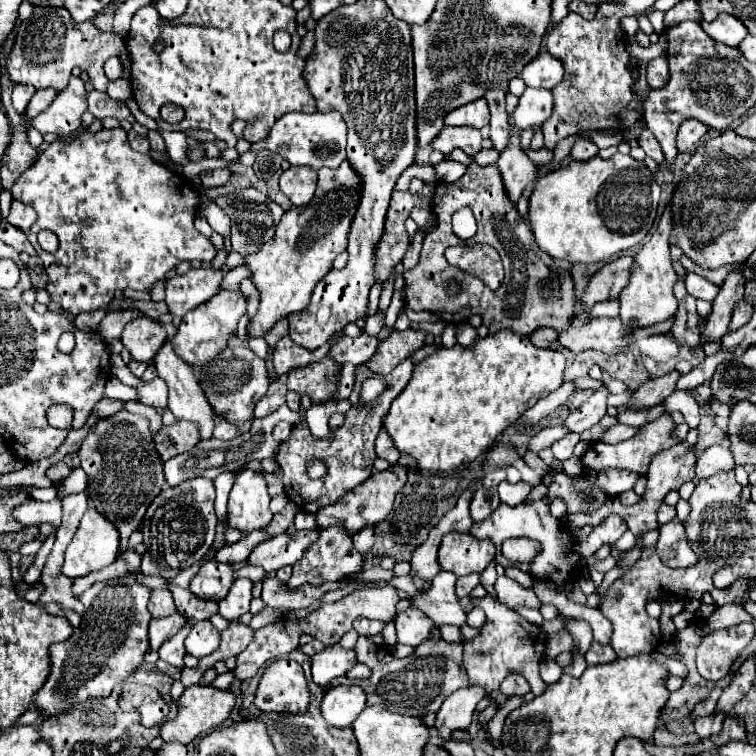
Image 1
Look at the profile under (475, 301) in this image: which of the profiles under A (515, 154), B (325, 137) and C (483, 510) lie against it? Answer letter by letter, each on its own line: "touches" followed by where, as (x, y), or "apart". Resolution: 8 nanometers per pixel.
A: touches (504, 185)
B: apart
C: apart

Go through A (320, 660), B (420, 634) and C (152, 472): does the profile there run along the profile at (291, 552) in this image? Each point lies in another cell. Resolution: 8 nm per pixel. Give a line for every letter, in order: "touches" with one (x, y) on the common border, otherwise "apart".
A: apart
B: apart
C: apart

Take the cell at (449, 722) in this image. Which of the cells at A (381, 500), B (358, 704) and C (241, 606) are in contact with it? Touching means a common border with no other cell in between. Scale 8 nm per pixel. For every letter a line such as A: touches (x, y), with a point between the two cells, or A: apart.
A: apart
B: apart
C: apart

